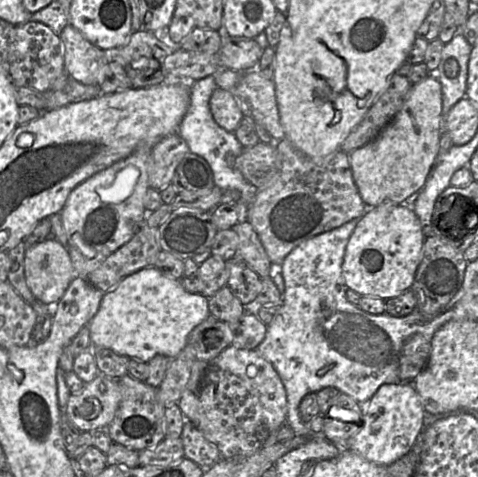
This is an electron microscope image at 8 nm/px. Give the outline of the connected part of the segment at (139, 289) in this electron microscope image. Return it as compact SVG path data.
M153 266L143 268L123 278L113 289L103 294L100 306L88 323L92 347L107 348L116 354L148 363L156 355L175 358L187 345L191 331L210 315L208 298L187 292L181 279L163 276Z

